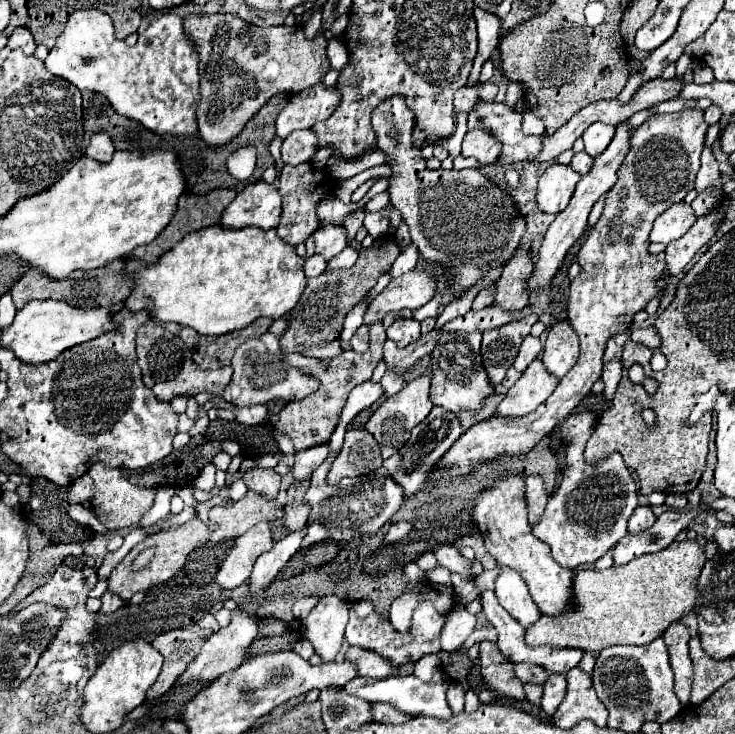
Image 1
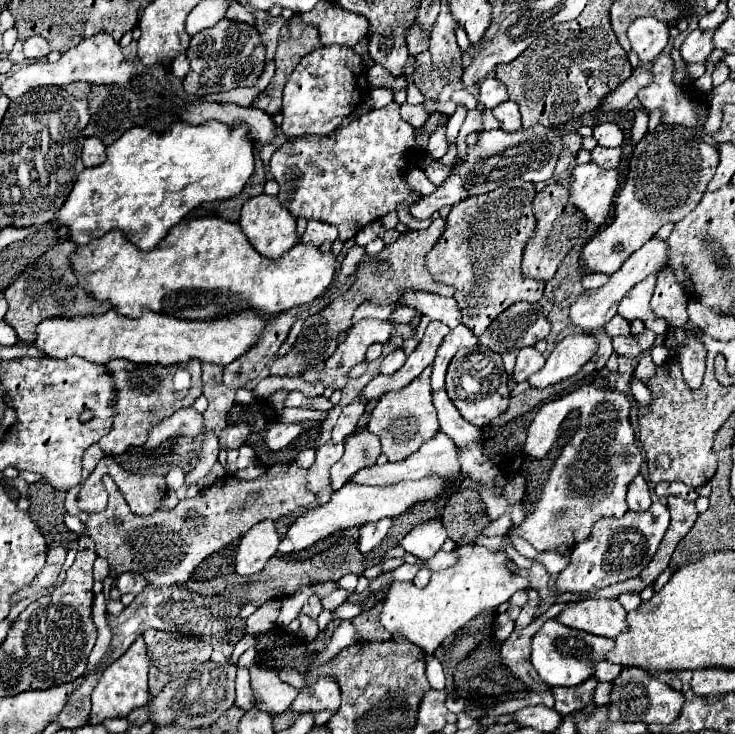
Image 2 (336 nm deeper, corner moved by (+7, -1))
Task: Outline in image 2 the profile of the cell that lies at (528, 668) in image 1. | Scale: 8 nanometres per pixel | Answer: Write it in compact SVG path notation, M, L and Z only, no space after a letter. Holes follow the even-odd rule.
M589 678L583 684L577 684L573 688L551 688L555 698L555 710L559 714L571 714L577 708L583 708L591 700L595 686L597 686L597 680Z

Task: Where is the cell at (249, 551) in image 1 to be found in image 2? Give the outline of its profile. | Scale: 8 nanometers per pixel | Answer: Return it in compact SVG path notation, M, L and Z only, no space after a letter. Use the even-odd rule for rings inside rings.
M271 520L255 524L241 540L235 550L235 572L241 576L257 574L277 554L279 534Z

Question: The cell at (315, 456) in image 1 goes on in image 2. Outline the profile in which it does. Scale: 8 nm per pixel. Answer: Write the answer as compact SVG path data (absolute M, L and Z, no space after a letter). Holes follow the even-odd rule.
M355 398L351 404L347 404L347 406L343 408L343 412L341 412L341 416L339 416L333 432L331 432L331 442L333 442L333 444L343 442L345 436L349 436L349 434L355 430L357 420L359 420L359 416L361 416L363 412L365 412L365 402L363 402L363 400Z

